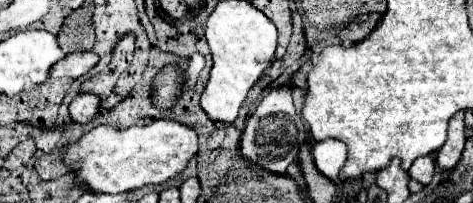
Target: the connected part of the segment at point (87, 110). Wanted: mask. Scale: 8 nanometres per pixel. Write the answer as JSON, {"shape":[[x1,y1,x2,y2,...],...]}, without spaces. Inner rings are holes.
{"shape":[[84,93,84,95,76,95,76,99,70,103,70,119,74,123,86,125,88,121,94,119,94,115,100,109,100,99,92,93]]}

